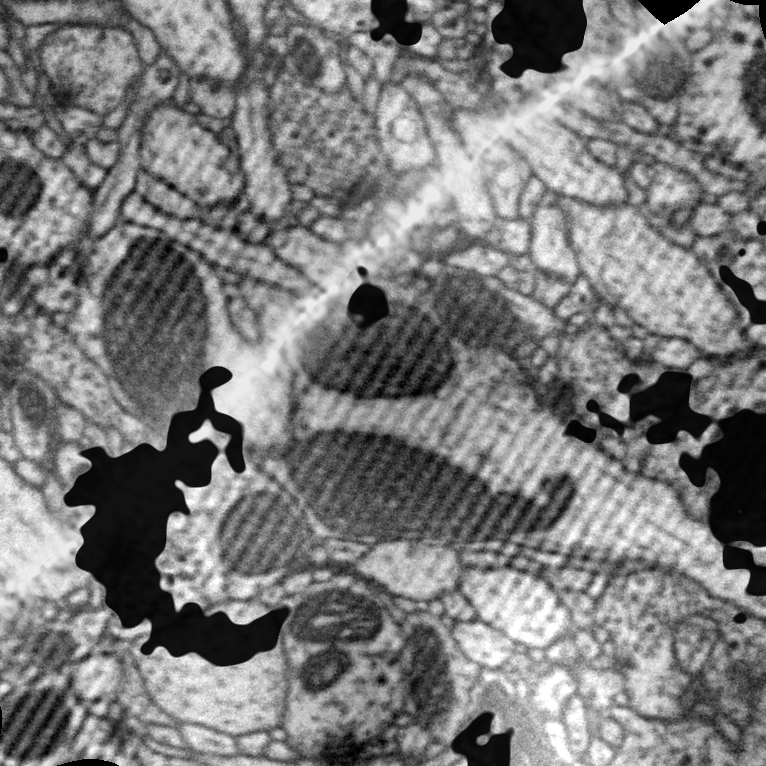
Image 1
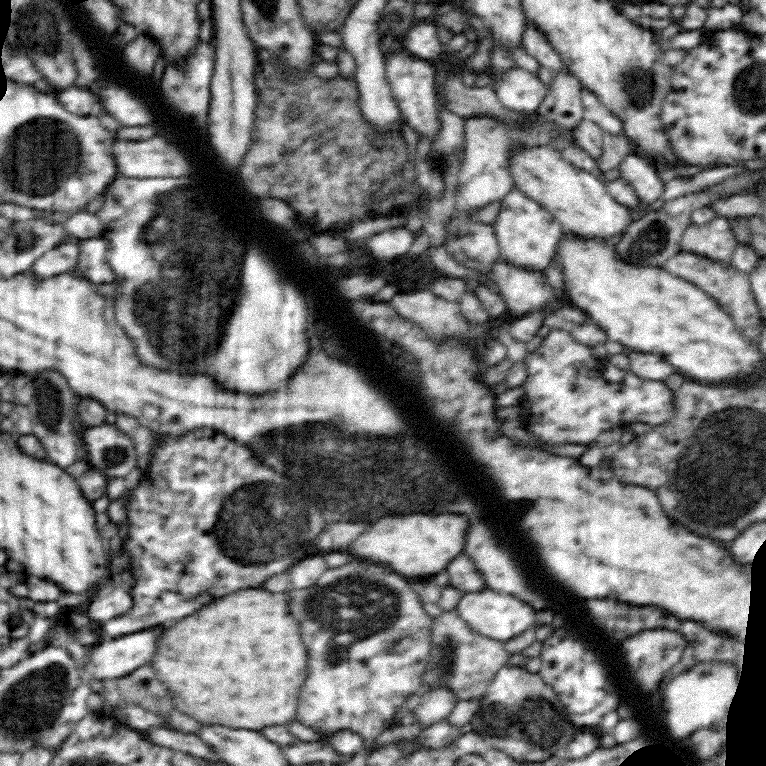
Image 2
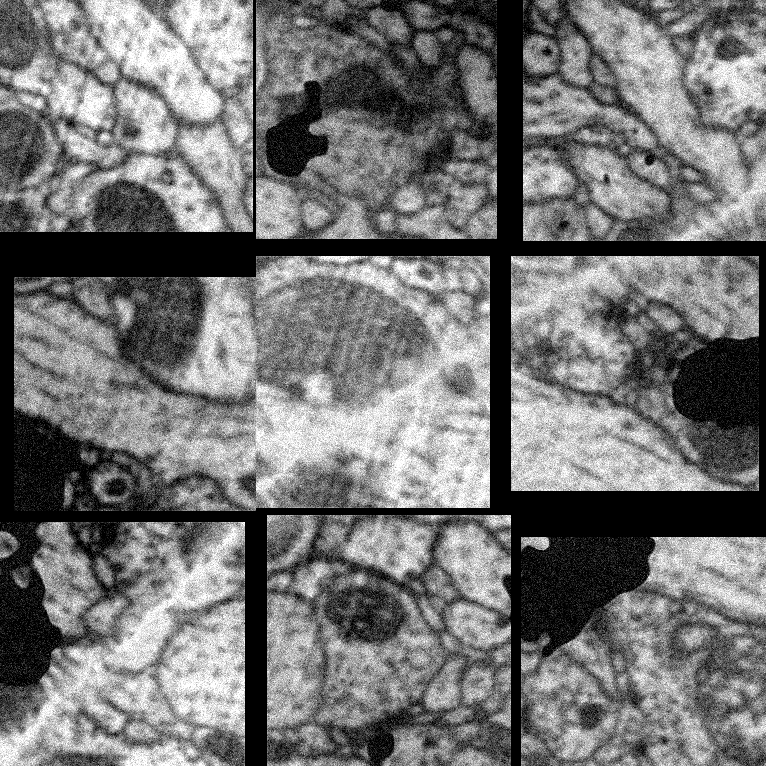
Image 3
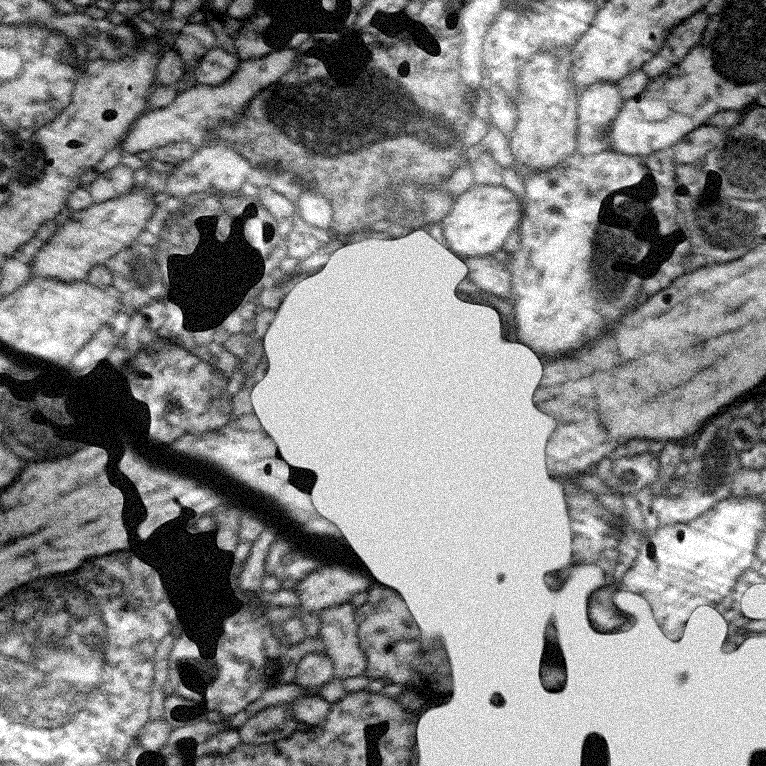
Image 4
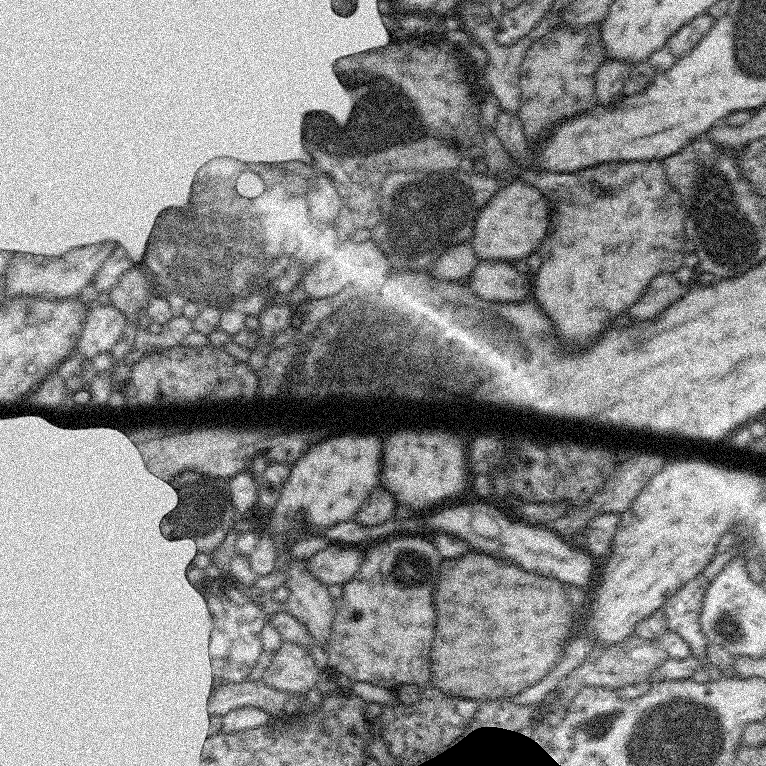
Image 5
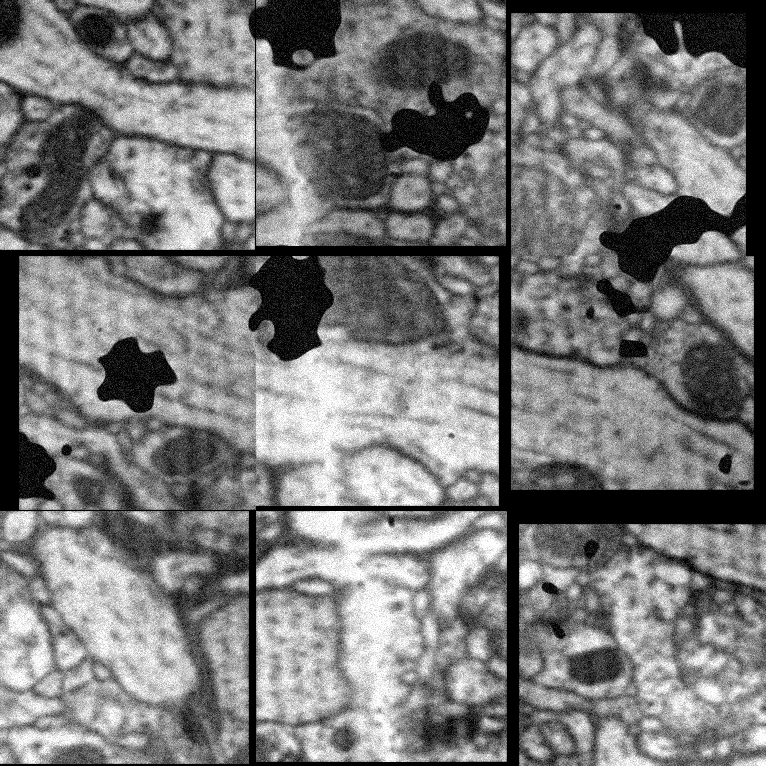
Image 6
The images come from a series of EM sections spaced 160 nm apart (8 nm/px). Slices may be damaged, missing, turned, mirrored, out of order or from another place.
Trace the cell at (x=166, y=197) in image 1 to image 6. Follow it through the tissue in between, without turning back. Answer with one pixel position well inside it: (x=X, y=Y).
(x=149, y=37)

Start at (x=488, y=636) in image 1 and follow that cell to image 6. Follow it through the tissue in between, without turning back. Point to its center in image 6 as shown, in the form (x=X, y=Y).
(x=406, y=571)

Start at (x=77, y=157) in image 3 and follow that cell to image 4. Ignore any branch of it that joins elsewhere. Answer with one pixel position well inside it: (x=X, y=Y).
(x=693, y=146)

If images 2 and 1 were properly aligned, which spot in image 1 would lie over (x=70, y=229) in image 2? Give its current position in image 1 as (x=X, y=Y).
(x=43, y=251)

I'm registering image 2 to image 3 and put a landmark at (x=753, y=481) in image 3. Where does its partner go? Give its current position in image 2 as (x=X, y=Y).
(x=740, y=518)

